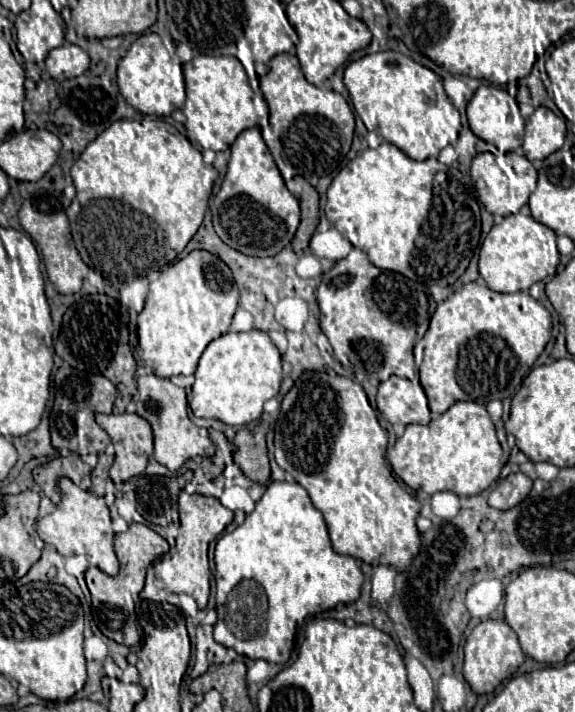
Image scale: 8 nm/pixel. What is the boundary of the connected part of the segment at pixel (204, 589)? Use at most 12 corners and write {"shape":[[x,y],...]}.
{"shape":[[202,494],[178,498],[176,550],[154,562],[174,594],[204,610],[208,544],[234,512]]}

